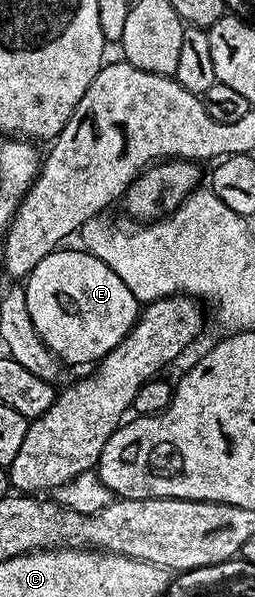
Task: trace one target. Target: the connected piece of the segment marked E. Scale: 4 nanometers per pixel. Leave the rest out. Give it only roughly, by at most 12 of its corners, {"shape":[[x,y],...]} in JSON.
{"shape":[[51,251],[23,284],[61,364],[95,364],[142,304],[89,251]]}

